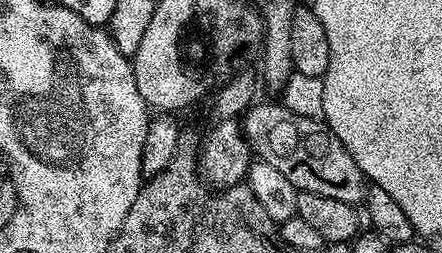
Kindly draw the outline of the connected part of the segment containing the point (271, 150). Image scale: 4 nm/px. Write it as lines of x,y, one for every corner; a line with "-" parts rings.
254,103
250,105
243,115
243,128
245,140
249,142
249,148
260,160
271,163
275,171
280,171
284,177
302,193
314,193
315,195
327,195
327,199
339,199
342,203
357,207
366,200
367,178
363,171
359,171
359,163
351,159
347,147
325,124
324,120
316,117
304,117
295,115
284,103
277,105
261,105

